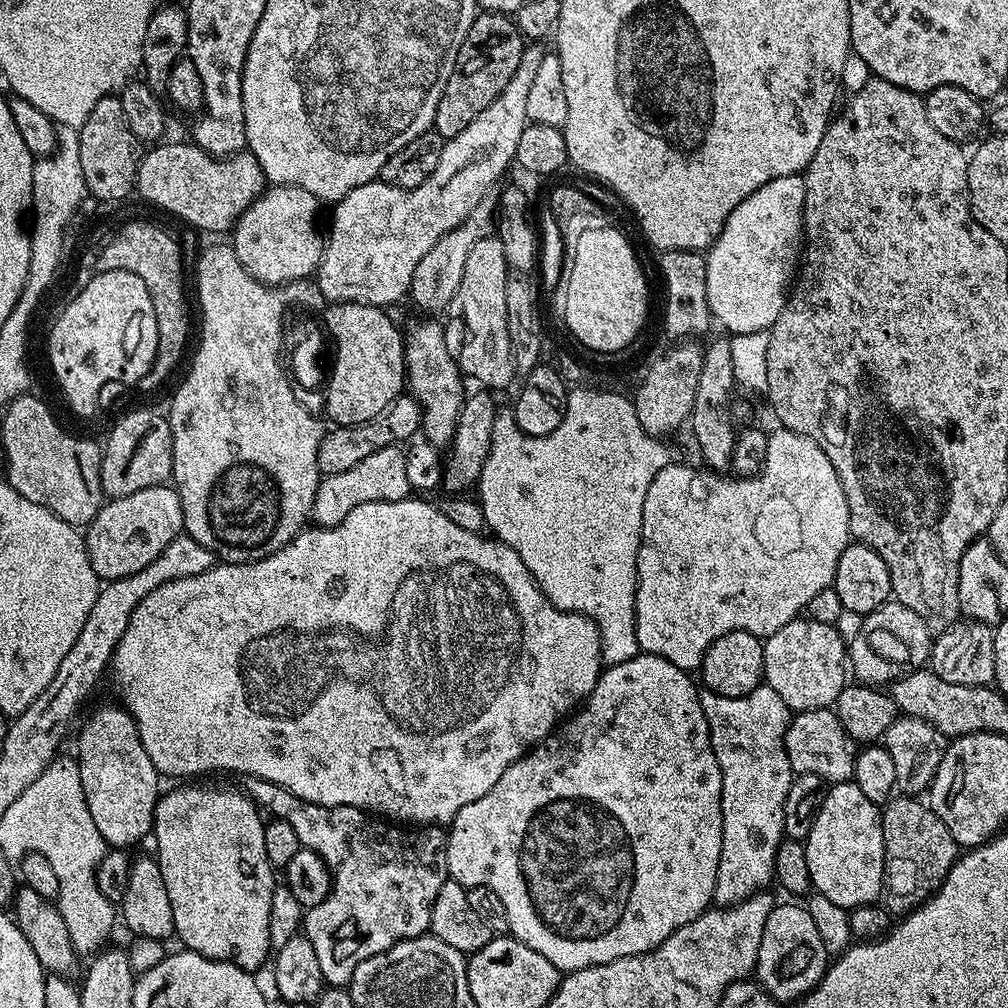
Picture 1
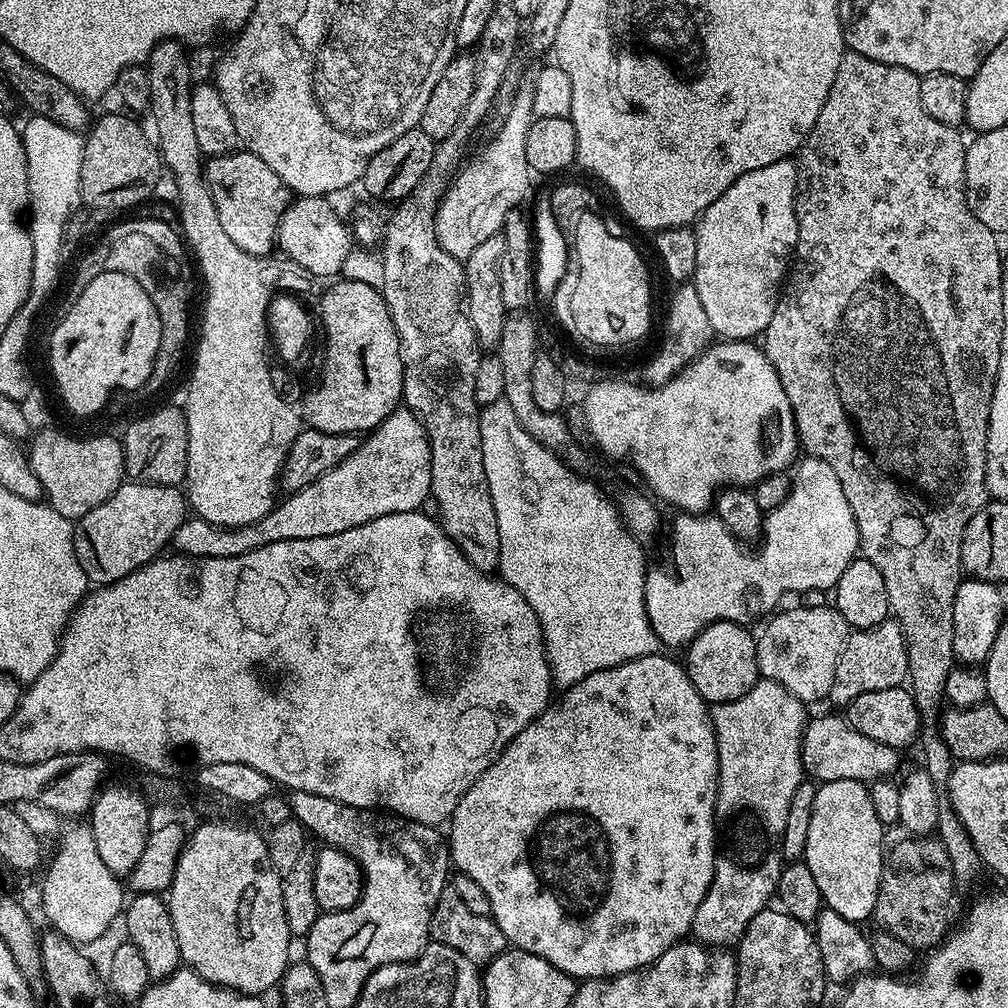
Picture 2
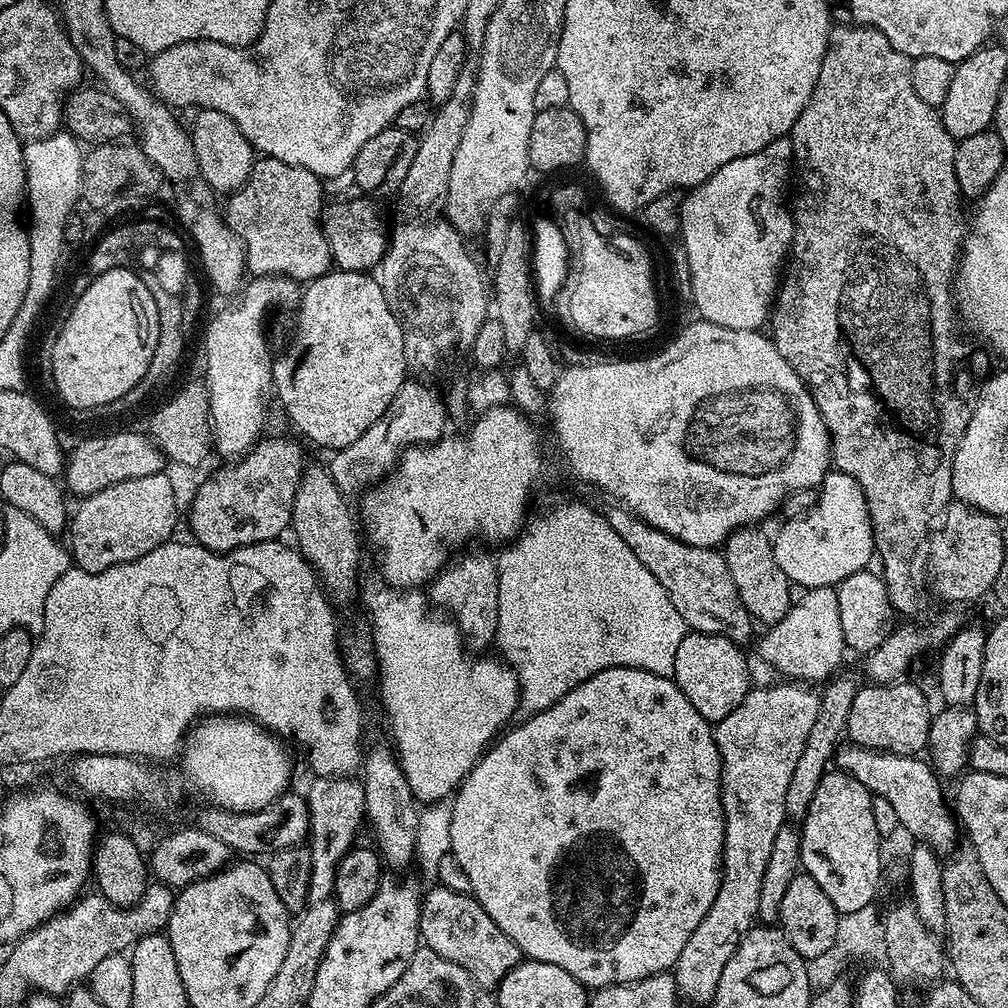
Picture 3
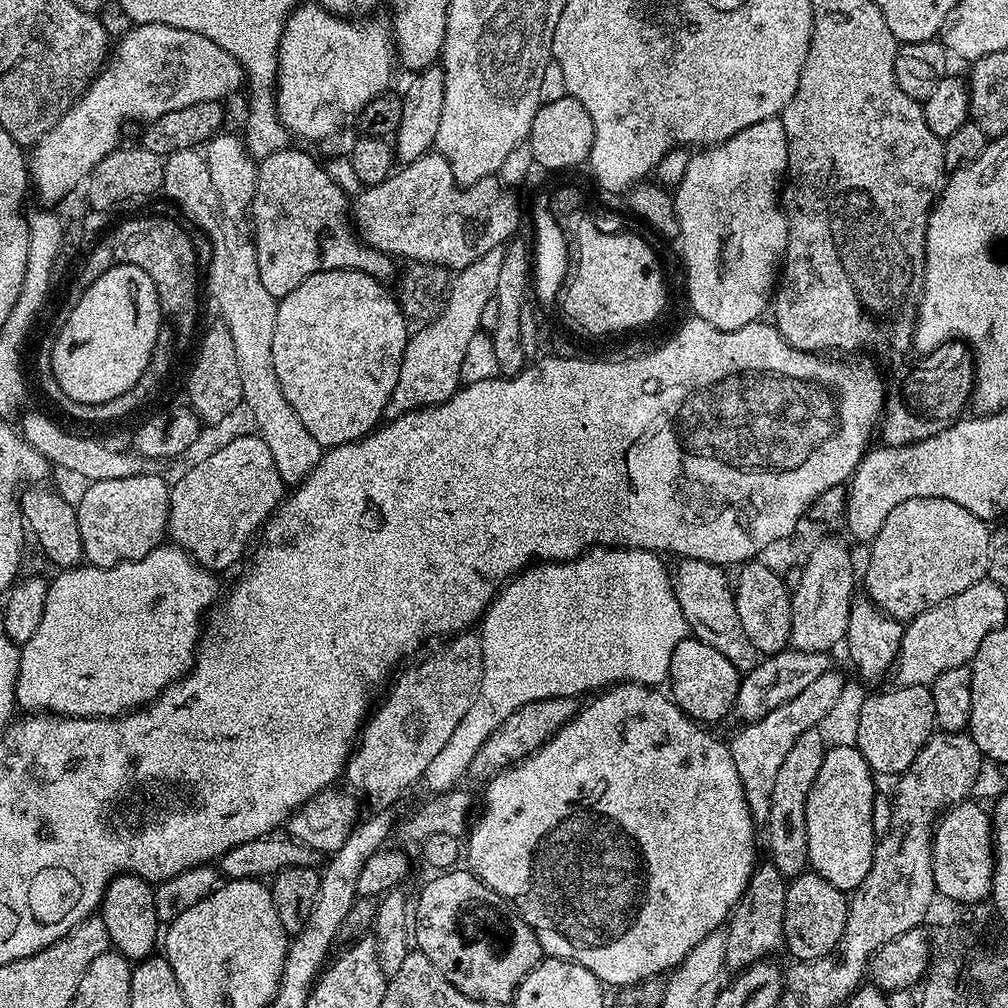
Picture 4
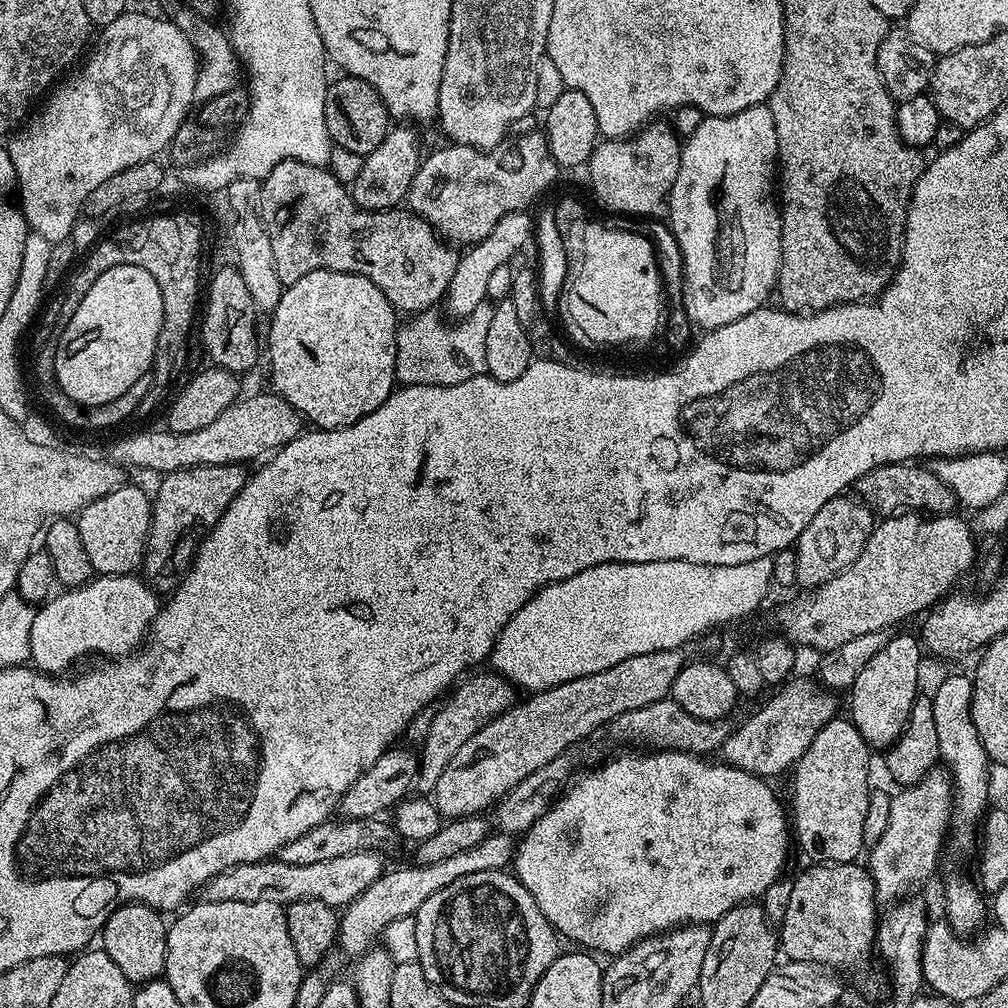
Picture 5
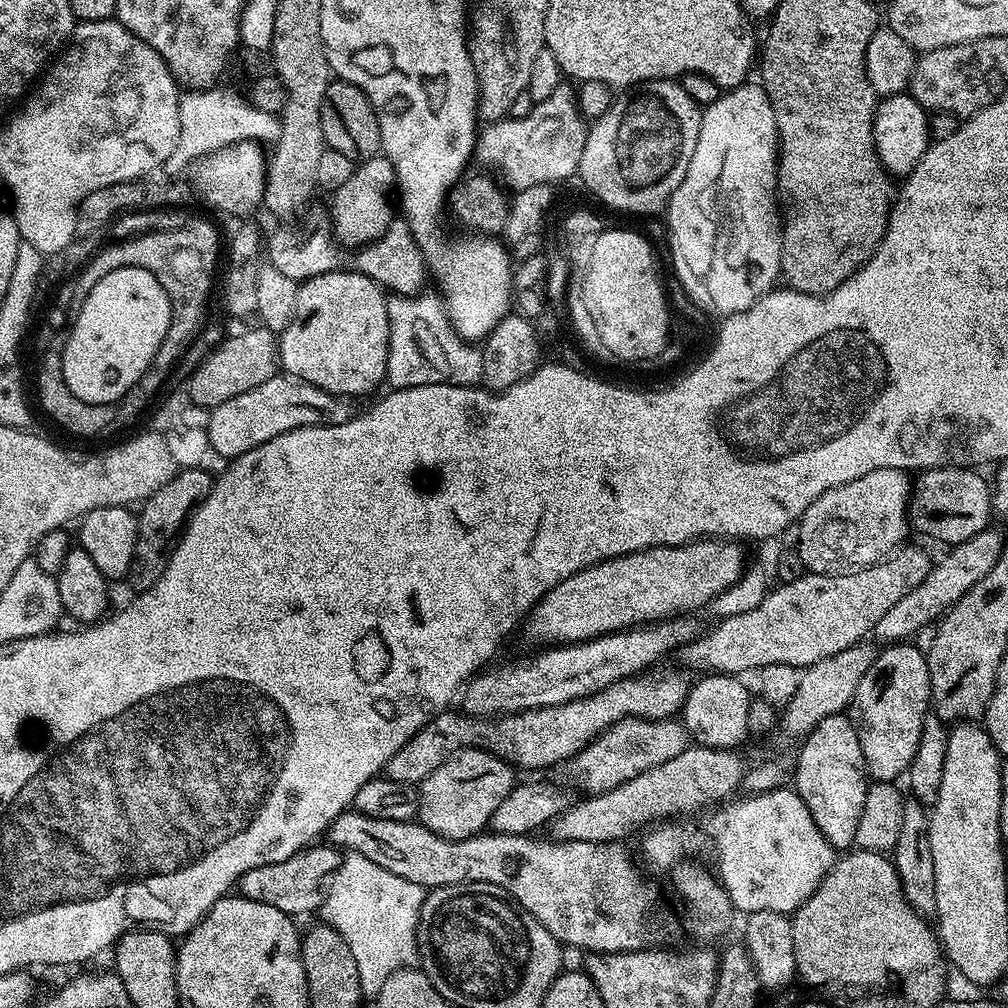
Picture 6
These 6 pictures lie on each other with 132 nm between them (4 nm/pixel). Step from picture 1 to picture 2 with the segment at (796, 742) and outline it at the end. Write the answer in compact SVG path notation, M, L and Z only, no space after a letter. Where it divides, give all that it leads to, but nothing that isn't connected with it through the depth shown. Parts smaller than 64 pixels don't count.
M843 715L816 716L813 720L811 717L804 725L800 757L804 763L805 773L816 782L825 780L862 780L865 782L882 780L893 775L892 771L900 764L900 756L901 753L897 749L882 746L882 742L874 742L874 738L866 738L866 734L858 734L858 730L851 728Z

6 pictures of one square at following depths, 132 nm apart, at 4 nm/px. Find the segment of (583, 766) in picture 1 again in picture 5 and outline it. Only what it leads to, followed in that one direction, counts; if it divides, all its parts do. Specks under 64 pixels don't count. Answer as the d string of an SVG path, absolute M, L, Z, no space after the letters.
M624 750L621 756L616 756L613 760L605 762L601 768L596 768L593 772L588 772L585 776L577 775L574 783L557 799L556 803L549 808L546 814L542 814L542 818L538 818L538 822L534 822L532 827L527 832L523 833L522 839L524 840L515 845L514 848L514 875L520 879L522 886L526 886L526 890L530 890L530 894L534 898L534 902L538 906L538 910L542 910L542 914L551 922L553 928L565 941L573 940L573 945L579 946L584 950L591 950L593 953L601 954L600 952L609 952L609 957L617 957L621 952L627 951L628 948L632 948L640 940L645 940L648 937L655 937L657 934L665 933L671 929L675 929L677 926L683 925L705 925L711 926L716 923L717 920L722 919L725 914L730 910L734 910L739 904L745 902L755 901L757 898L763 897L764 891L769 886L776 883L781 879L782 873L780 872L784 868L784 863L788 860L788 840L790 844L790 820L787 816L784 817L784 808L780 805L780 800L776 797L776 792L771 788L769 781L762 776L755 776L750 774L746 770L741 768L735 768L729 764L723 762L717 762L717 764L707 764L709 761L702 756L691 756L689 752L665 752L663 750L644 750L639 756L639 751L636 750Z

